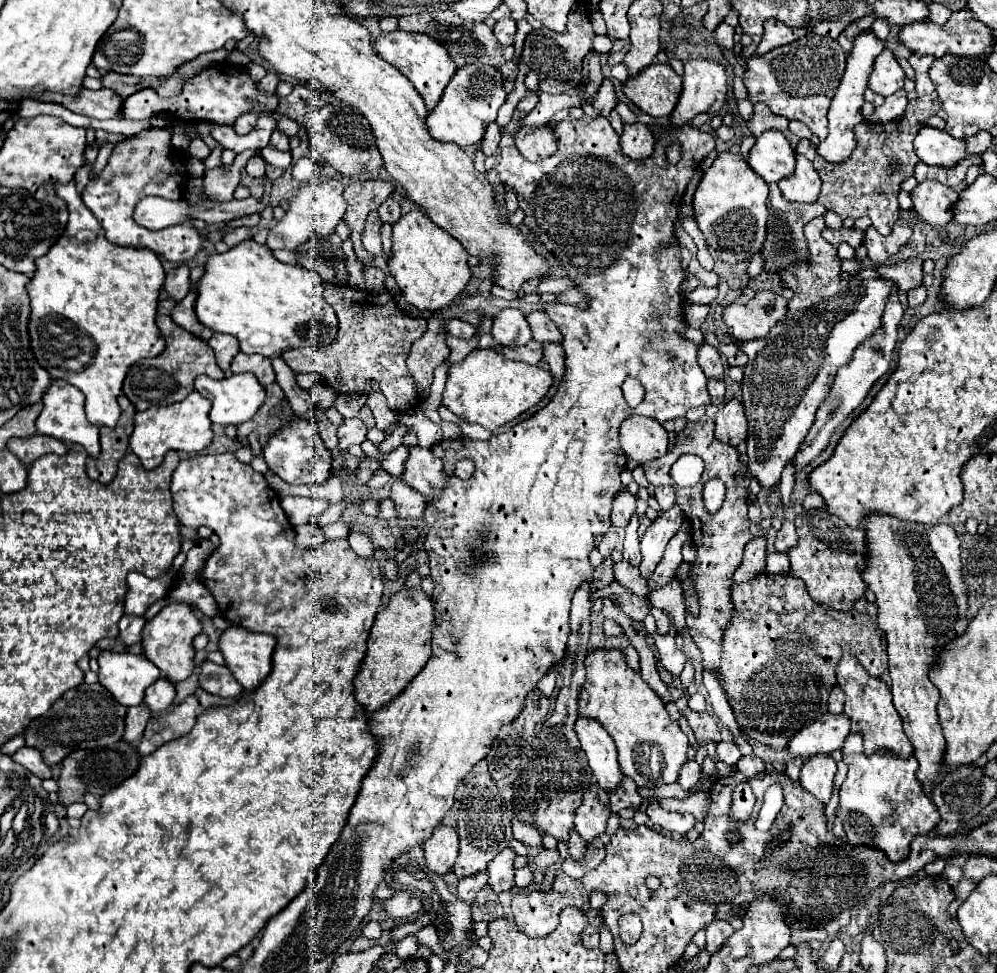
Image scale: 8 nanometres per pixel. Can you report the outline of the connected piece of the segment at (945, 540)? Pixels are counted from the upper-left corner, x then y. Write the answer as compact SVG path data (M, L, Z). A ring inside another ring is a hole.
M938 523L938 525L928 529L928 537L932 541L930 547L932 547L936 559L944 567L946 579L950 583L950 591L956 597L958 613L962 617L966 617L966 611L968 611L968 589L966 589L966 583L964 583L964 575L962 575L958 533L954 531L954 527Z

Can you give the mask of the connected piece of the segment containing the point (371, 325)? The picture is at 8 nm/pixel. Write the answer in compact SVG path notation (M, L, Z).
M324 281L324 299L334 307L340 321L336 339L326 347L302 347L282 353L294 373L318 373L336 393L370 395L370 381L376 381L392 411L406 411L418 405L414 381L406 367L410 345L426 331L426 319L414 319L400 311L390 293L370 293L350 285L330 285Z

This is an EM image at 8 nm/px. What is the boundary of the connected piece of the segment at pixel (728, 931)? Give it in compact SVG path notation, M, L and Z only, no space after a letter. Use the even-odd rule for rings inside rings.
M712 921L710 925L706 925L706 951L708 953L718 951L732 933L734 929L728 921Z

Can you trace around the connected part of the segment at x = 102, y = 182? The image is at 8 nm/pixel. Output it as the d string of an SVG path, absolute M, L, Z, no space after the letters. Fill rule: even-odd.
M168 129L142 131L134 137L116 143L112 157L108 159L108 165L94 179L88 181L82 193L86 207L100 221L100 225L106 231L106 239L110 239L110 243L136 247L136 249L150 249L158 257L176 263L192 259L202 249L204 235L200 233L200 229L192 225L192 221L184 221L182 225L172 225L170 229L150 231L142 229L132 217L136 203L148 195L168 197L170 201L178 201L184 197L184 183L188 179L186 157L182 155L180 159L176 155L182 153L174 149L172 135Z

